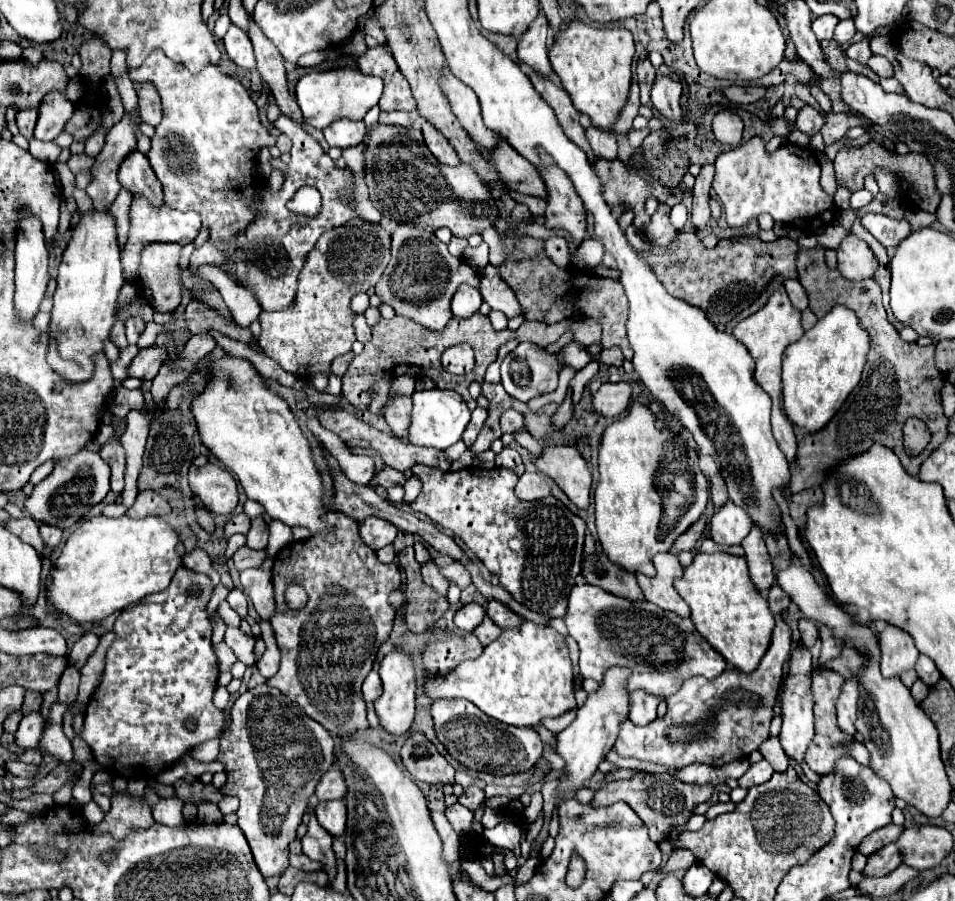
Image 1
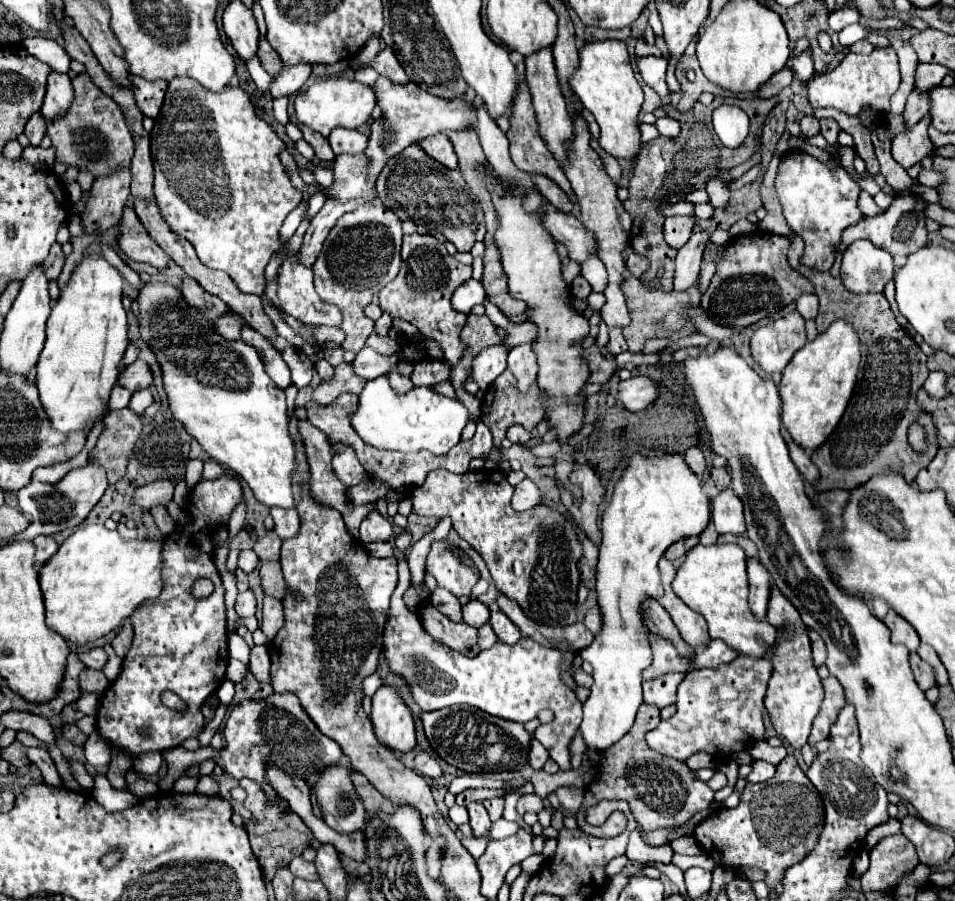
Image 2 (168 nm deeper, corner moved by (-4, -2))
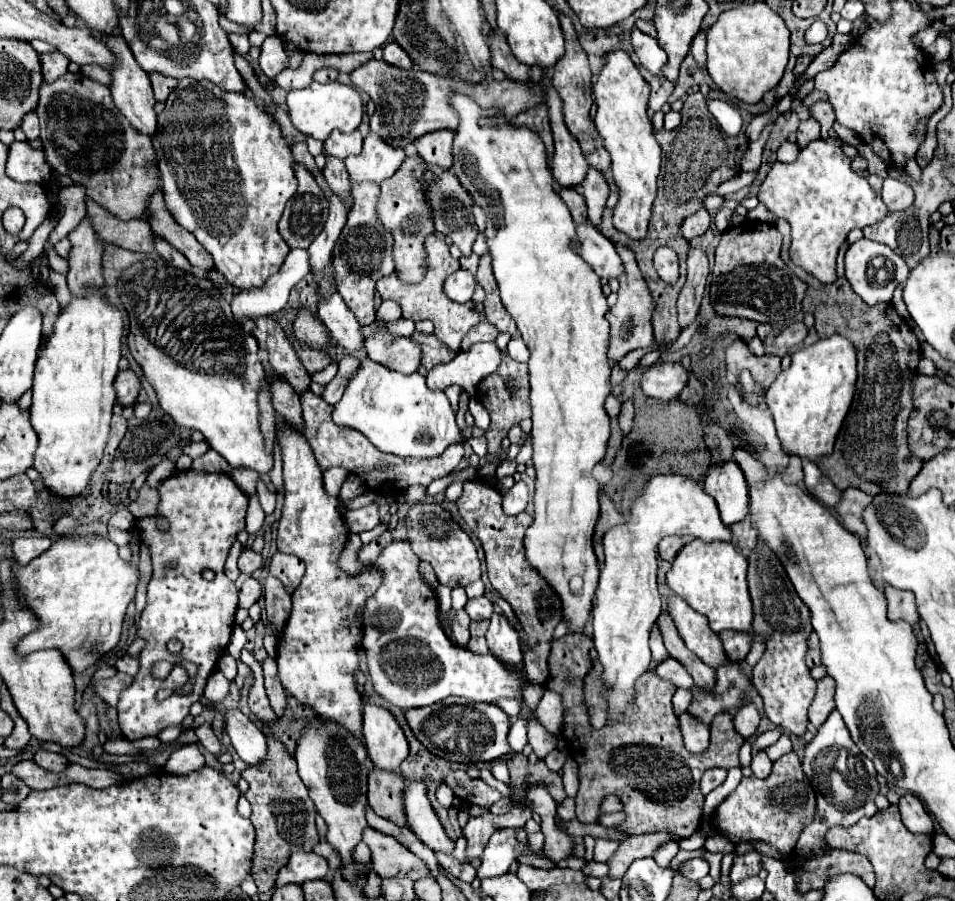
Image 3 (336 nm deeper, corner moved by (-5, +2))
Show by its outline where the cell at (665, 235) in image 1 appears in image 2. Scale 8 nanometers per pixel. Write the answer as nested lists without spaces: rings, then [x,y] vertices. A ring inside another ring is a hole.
[[[667,217],[663,225],[665,241],[673,249],[681,249],[689,241],[693,227],[695,227],[695,217]]]

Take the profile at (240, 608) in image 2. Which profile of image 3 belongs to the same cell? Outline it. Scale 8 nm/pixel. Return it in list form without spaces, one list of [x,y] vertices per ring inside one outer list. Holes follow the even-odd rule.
[[[248,577],[240,589],[240,601],[238,601],[238,607],[240,609],[250,609],[262,595],[262,587],[260,583],[254,579],[254,577]]]

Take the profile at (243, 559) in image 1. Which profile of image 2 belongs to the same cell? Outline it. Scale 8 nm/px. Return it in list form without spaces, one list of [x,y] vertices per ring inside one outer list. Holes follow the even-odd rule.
[[[241,551],[239,563],[237,563],[239,569],[243,569],[245,573],[251,573],[257,569],[257,565],[259,565],[259,557],[253,551]]]

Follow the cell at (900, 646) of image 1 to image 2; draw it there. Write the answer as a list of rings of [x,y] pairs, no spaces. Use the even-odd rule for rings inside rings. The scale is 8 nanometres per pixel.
[[[889,609],[889,613],[885,615],[883,623],[889,627],[893,643],[903,643],[903,645],[907,645],[911,653],[917,651],[917,647],[919,647],[919,635],[917,635],[917,631],[913,629],[911,623],[907,623],[901,615],[897,615],[897,611]]]

